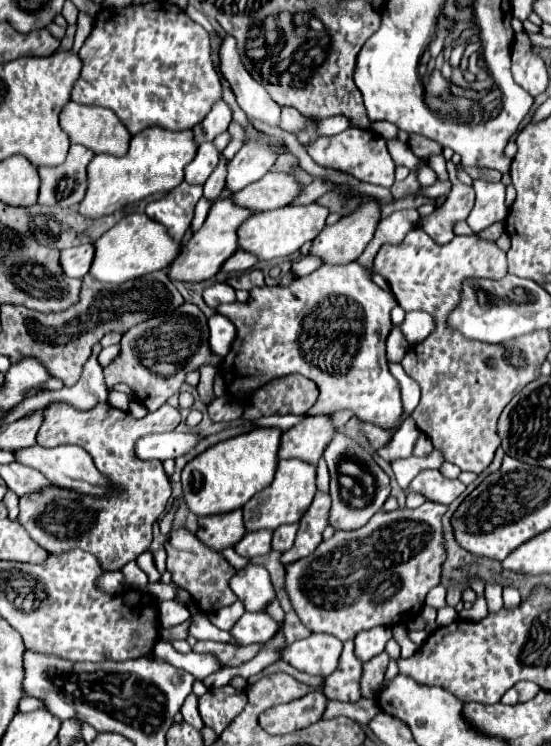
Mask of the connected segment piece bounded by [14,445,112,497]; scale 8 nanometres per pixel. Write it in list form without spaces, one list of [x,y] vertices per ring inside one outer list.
[[[34,445],[30,449],[22,449],[16,455],[16,461],[22,463],[22,465],[28,465],[28,467],[34,467],[38,469],[40,473],[44,473],[50,481],[54,481],[58,487],[64,487],[64,489],[70,489],[70,491],[76,491],[78,495],[96,495],[96,497],[108,497],[110,491],[112,491],[112,483],[110,479],[106,479],[106,475],[102,475],[94,461],[90,459],[90,455],[78,447],[78,445],[60,445],[60,447],[54,447],[54,449],[46,449],[46,447],[40,447],[40,445]]]

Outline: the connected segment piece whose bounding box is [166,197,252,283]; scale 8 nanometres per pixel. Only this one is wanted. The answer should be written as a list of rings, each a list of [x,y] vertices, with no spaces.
[[[230,197],[226,199],[218,199],[216,203],[212,203],[210,213],[202,225],[200,231],[196,231],[192,235],[192,239],[188,241],[188,245],[180,251],[180,255],[172,261],[172,265],[166,269],[166,273],[176,279],[176,281],[188,281],[188,283],[200,283],[206,279],[212,279],[222,263],[234,255],[238,251],[238,227],[252,215],[250,209],[246,207],[238,207],[234,205],[234,201]]]

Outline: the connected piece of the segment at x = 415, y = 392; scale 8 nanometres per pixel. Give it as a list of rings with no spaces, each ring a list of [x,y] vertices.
[[[390,363],[390,373],[396,377],[396,381],[400,383],[400,391],[402,391],[402,405],[404,405],[404,413],[412,413],[414,407],[420,401],[420,387],[418,383],[414,383],[414,379],[410,379],[406,375],[406,371],[402,369],[400,363]]]

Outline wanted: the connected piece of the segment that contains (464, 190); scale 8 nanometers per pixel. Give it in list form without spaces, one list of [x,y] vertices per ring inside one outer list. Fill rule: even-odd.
[[[452,160],[446,161],[449,180],[452,181],[452,190],[446,203],[436,209],[432,215],[420,219],[420,227],[438,243],[446,245],[454,239],[454,223],[464,221],[474,207],[474,189],[470,185],[460,183],[457,177],[456,165]]]

